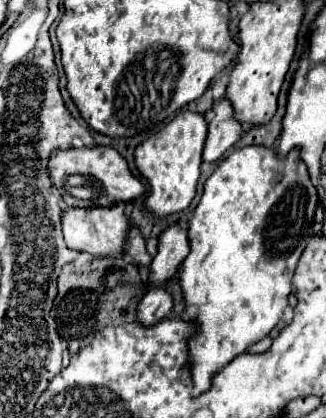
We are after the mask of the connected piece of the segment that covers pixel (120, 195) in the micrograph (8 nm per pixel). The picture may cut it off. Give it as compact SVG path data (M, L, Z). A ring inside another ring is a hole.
M96 145L96 147L80 147L80 149L64 149L64 151L56 151L52 157L50 157L50 179L52 183L60 189L62 193L62 199L66 205L70 207L114 207L116 203L128 203L128 201L134 201L138 197L142 197L146 193L146 187L142 185L142 181L130 171L126 159L112 147L102 147L102 145ZM70 175L90 175L94 177L102 189L104 189L104 195L98 197L98 199L92 199L92 201L80 201L80 199L74 199L70 193L64 191L64 183L66 183L66 177Z

